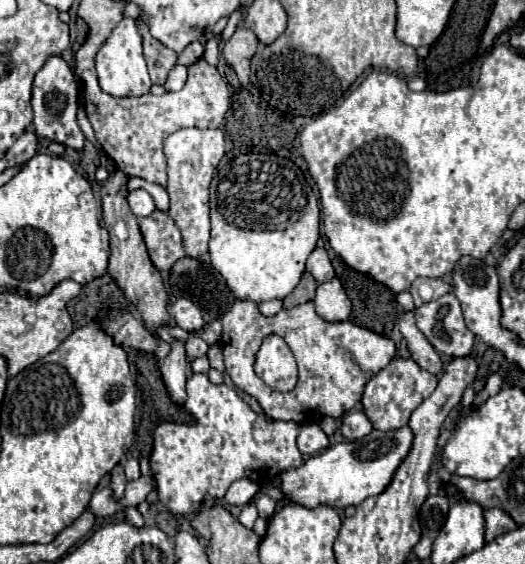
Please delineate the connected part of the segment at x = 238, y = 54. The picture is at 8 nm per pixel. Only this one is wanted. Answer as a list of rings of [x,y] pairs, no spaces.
[[[239,27],[223,47],[223,57],[235,69],[243,87],[250,83],[251,57],[257,51],[257,43],[259,41],[251,29]]]

